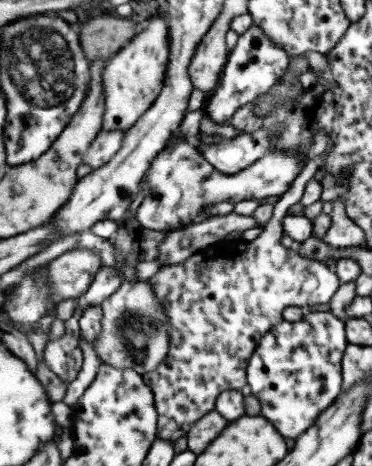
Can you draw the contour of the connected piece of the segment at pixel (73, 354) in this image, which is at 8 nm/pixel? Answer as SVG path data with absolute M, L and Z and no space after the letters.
M86 305L75 306L73 315L65 321L66 330L58 339L49 340L44 348L46 364L65 383L77 379L81 368L84 366L84 351L81 345L80 320Z

